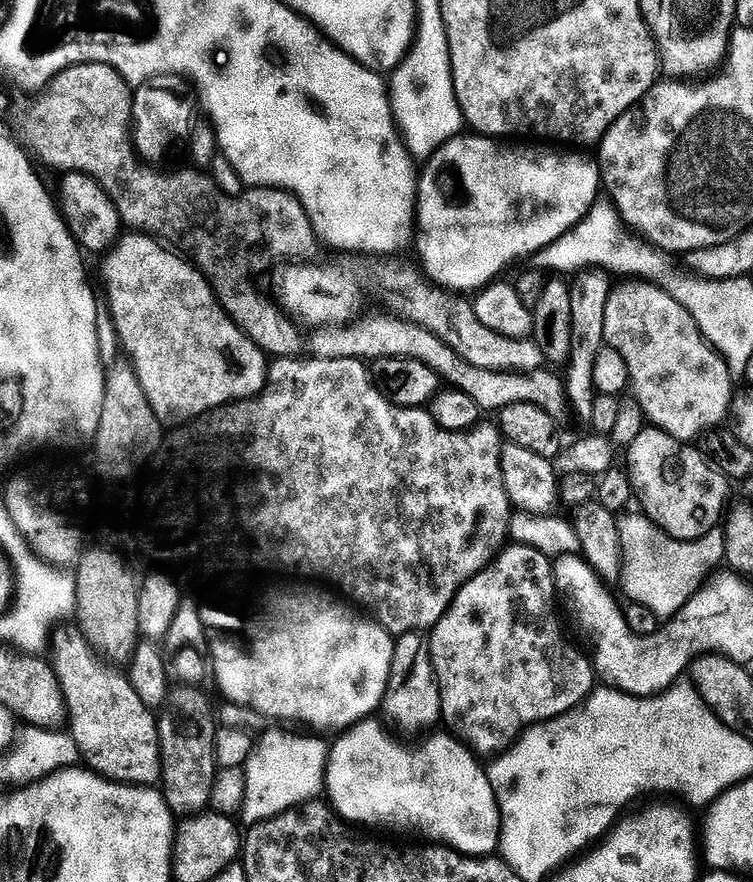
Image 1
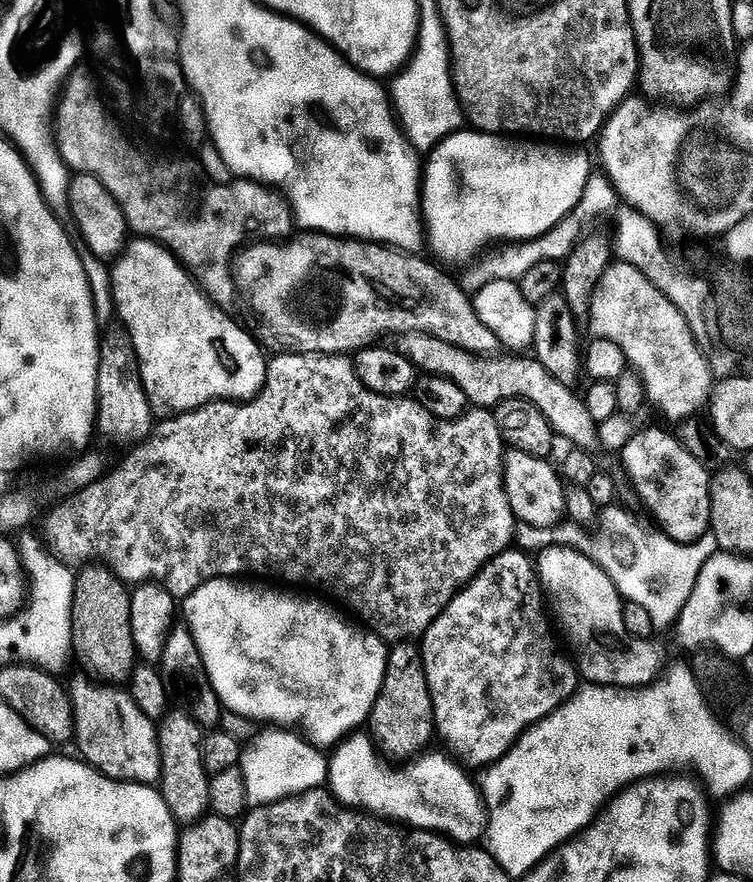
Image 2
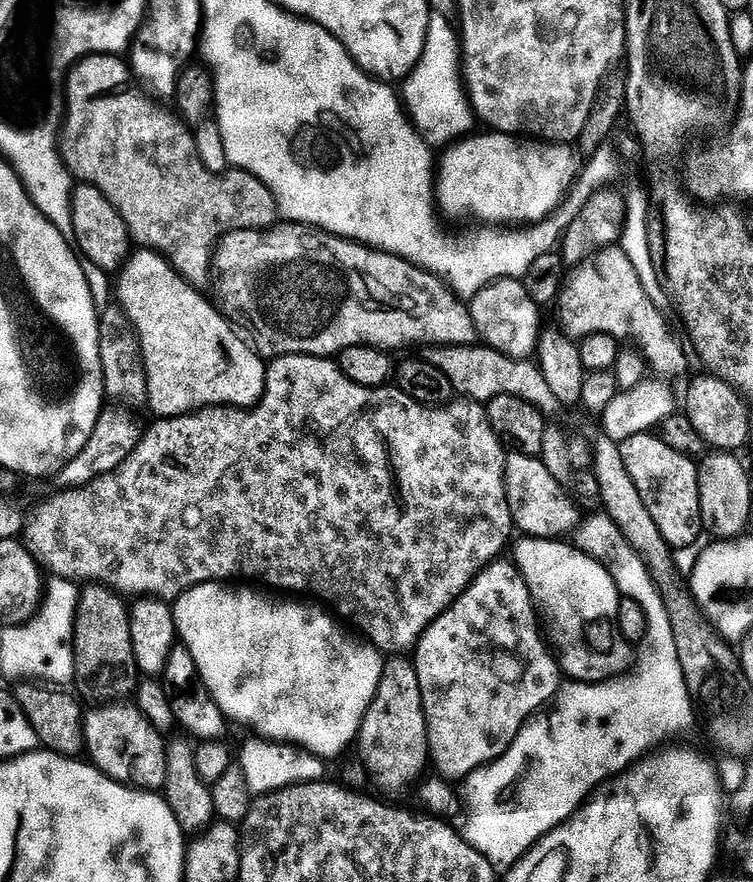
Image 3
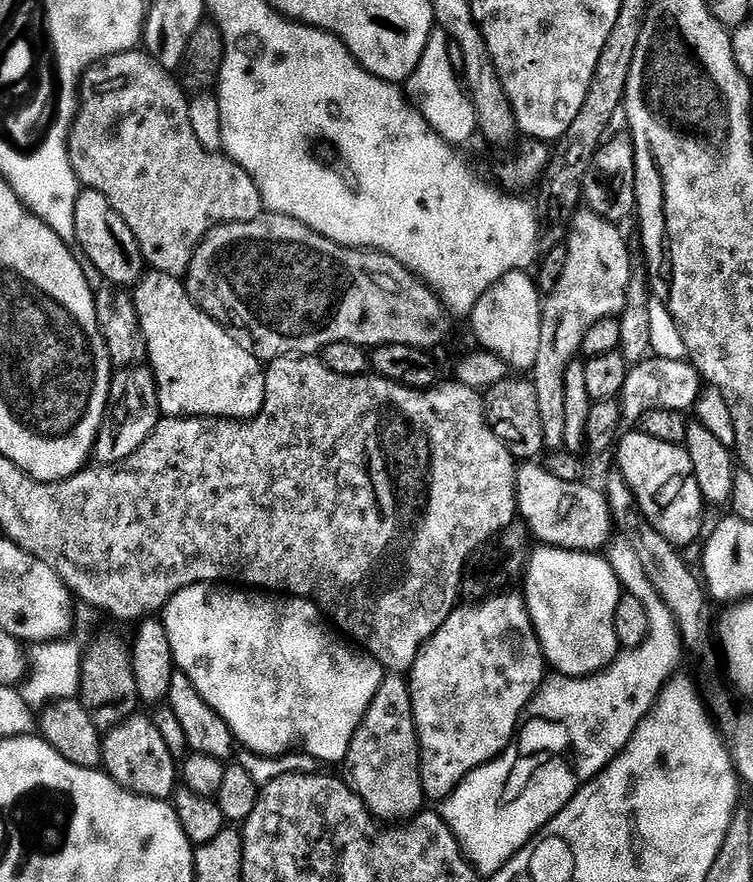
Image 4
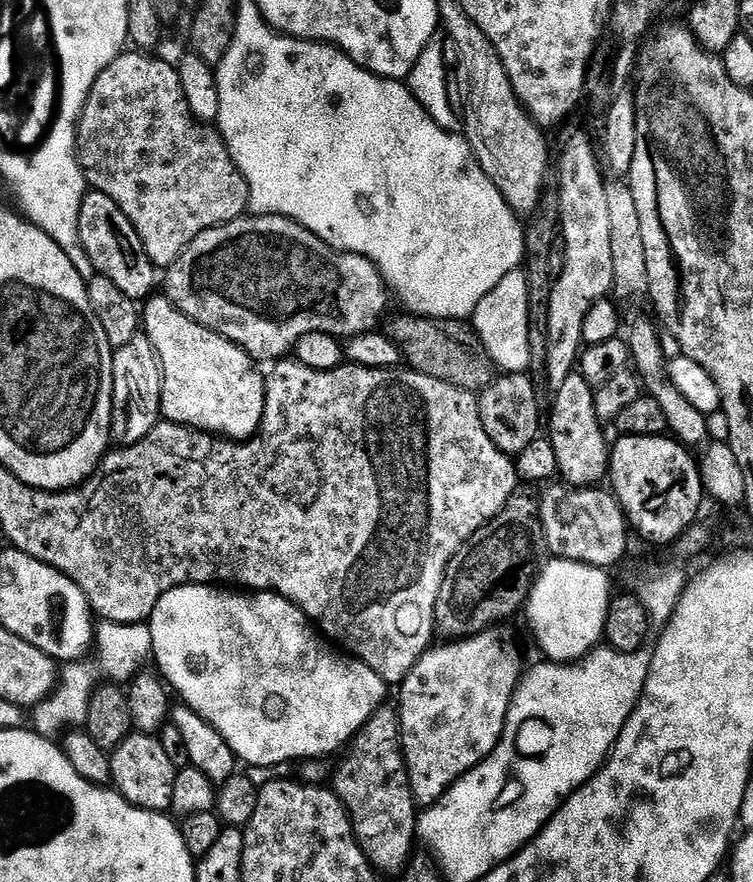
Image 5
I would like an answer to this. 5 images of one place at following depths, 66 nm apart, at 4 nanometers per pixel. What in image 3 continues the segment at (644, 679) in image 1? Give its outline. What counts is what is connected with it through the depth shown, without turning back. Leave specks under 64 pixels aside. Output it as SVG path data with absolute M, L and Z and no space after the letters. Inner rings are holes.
M522 536L515 544L512 548L512 562L530 590L532 603L543 624L549 647L554 642L558 644L560 636L566 638L568 622L574 622L574 618L600 618L617 614L622 595L609 571L601 563L564 540Z

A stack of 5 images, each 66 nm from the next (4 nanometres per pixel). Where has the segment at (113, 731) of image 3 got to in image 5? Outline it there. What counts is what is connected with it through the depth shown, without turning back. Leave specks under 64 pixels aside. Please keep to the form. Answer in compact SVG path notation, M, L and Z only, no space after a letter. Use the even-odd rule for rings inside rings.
M133 731L110 752L110 779L115 791L135 808L144 808L147 812L169 811L177 771L166 750L162 750L160 739L147 732Z

